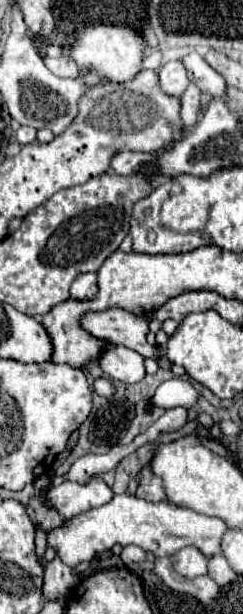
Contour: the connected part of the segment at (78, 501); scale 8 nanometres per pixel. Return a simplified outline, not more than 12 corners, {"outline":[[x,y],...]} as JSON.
{"outline":[[101,477],[65,481],[49,491],[47,505],[75,517],[113,499]]}

